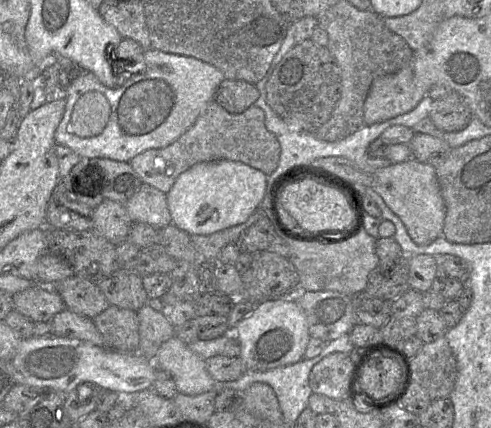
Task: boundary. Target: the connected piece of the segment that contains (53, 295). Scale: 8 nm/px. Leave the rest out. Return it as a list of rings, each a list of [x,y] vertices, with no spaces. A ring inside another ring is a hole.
[[[40,283],[13,294],[13,305],[15,311],[33,323],[50,322],[56,314],[67,309],[55,289]]]

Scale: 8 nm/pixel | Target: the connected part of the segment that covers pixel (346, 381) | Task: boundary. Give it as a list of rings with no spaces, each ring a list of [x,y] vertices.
[[[334,352],[323,358],[310,372],[311,391],[334,400],[346,399],[350,393],[358,355]]]

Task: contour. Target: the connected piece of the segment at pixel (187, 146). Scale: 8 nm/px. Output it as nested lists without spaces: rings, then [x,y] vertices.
[[[212,100],[195,123],[175,142],[157,149],[148,149],[135,156],[129,163],[141,178],[163,193],[168,193],[180,174],[195,164],[219,160],[244,163],[271,175],[278,167],[280,144],[265,126],[264,111],[252,105],[240,114],[232,114]]]

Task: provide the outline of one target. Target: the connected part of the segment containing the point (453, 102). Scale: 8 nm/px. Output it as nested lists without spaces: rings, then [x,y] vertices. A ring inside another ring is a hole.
[[[457,92],[433,100],[429,118],[435,127],[444,132],[459,132],[467,128],[473,114],[464,98]]]

